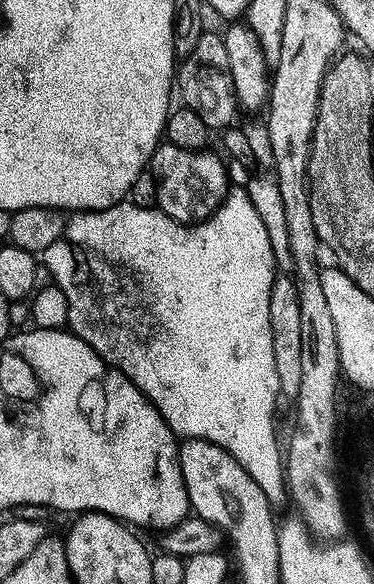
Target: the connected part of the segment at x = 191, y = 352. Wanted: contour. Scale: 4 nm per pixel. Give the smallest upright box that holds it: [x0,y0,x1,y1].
[43,187,287,506]

